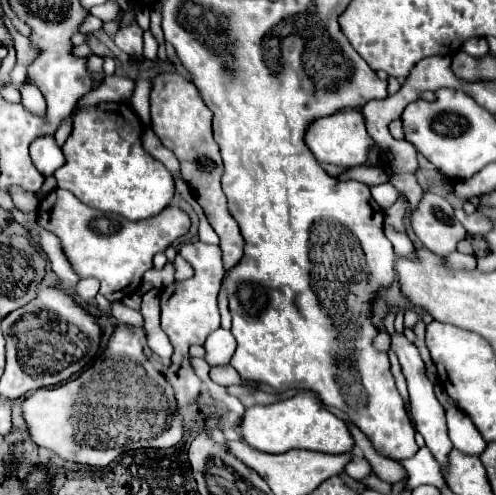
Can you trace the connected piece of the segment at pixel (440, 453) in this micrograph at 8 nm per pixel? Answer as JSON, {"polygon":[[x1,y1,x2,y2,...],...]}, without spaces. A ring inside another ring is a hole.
{"polygon":[[395,334,391,338,391,346,395,348,397,356,399,356,399,362,401,362,401,368,403,368,403,374,407,378,407,386,409,386,409,398,411,398,411,408,413,408,413,418,417,422,417,430,421,432,421,436,425,438,425,446,431,450,431,454,435,456,435,460,439,462,441,466,441,474,445,474,447,470,447,456,449,452,453,450,453,442,449,440,449,434,447,434,447,422,445,422,445,410,443,406,439,404,437,396,435,396,435,382,429,380,425,376,425,364,419,356,419,350,405,338,405,336,399,336]]}

